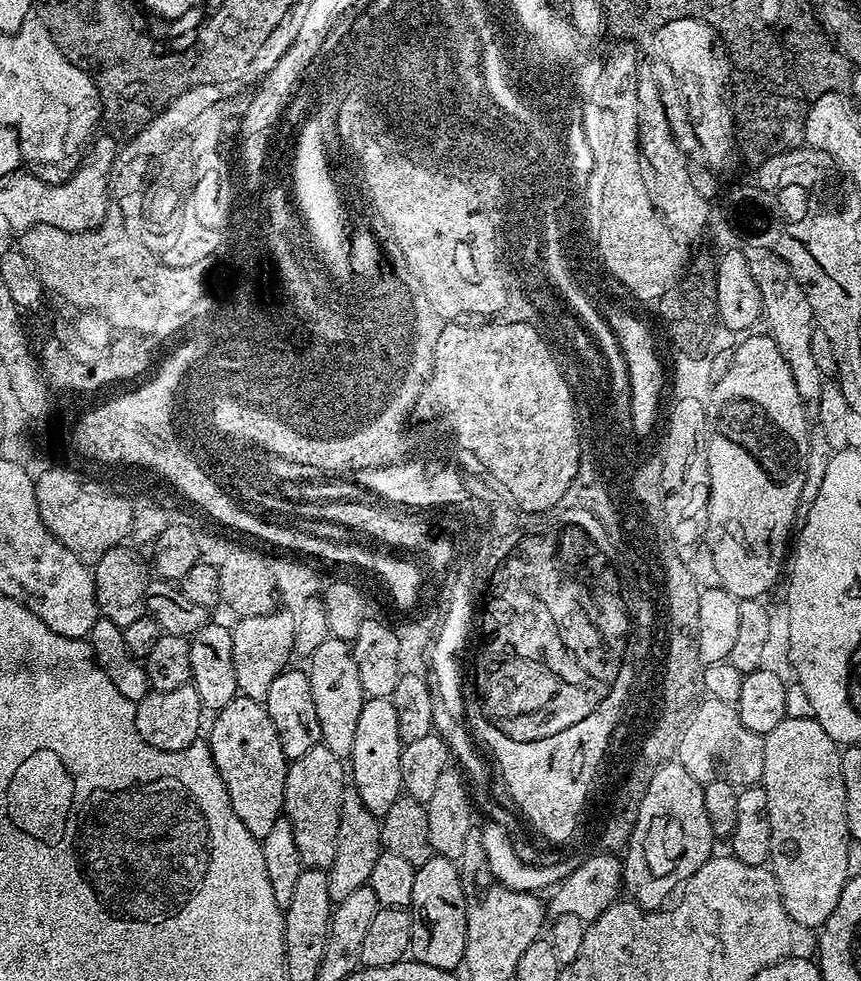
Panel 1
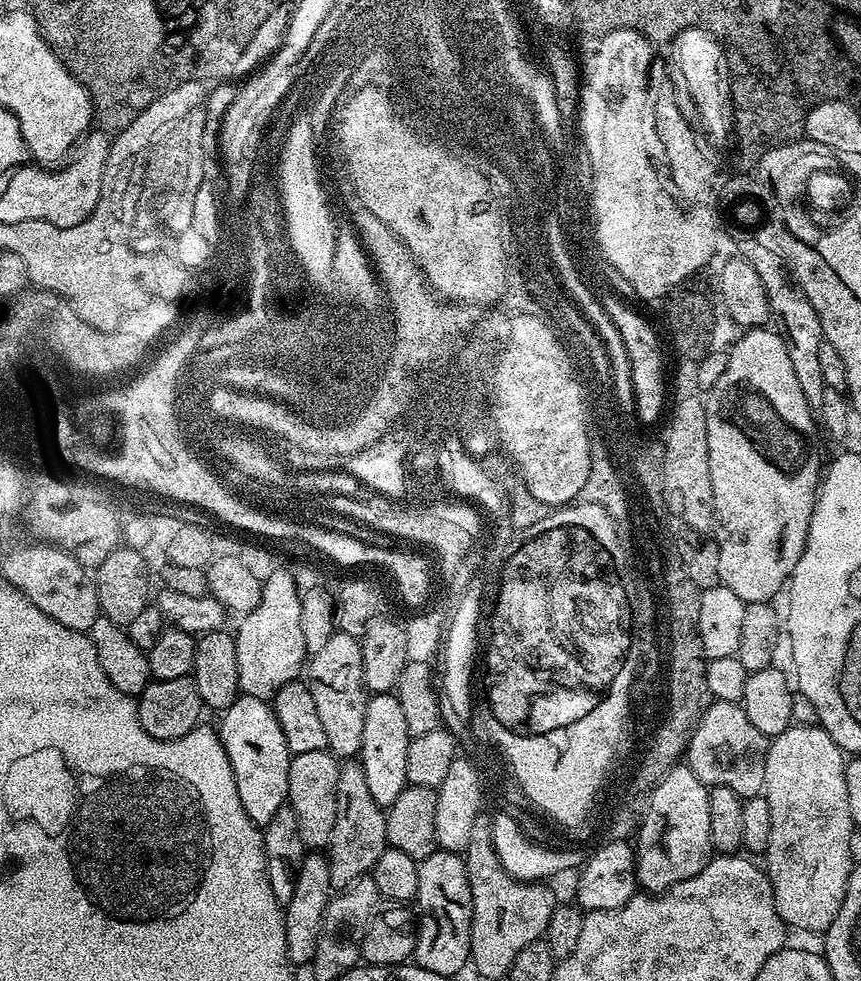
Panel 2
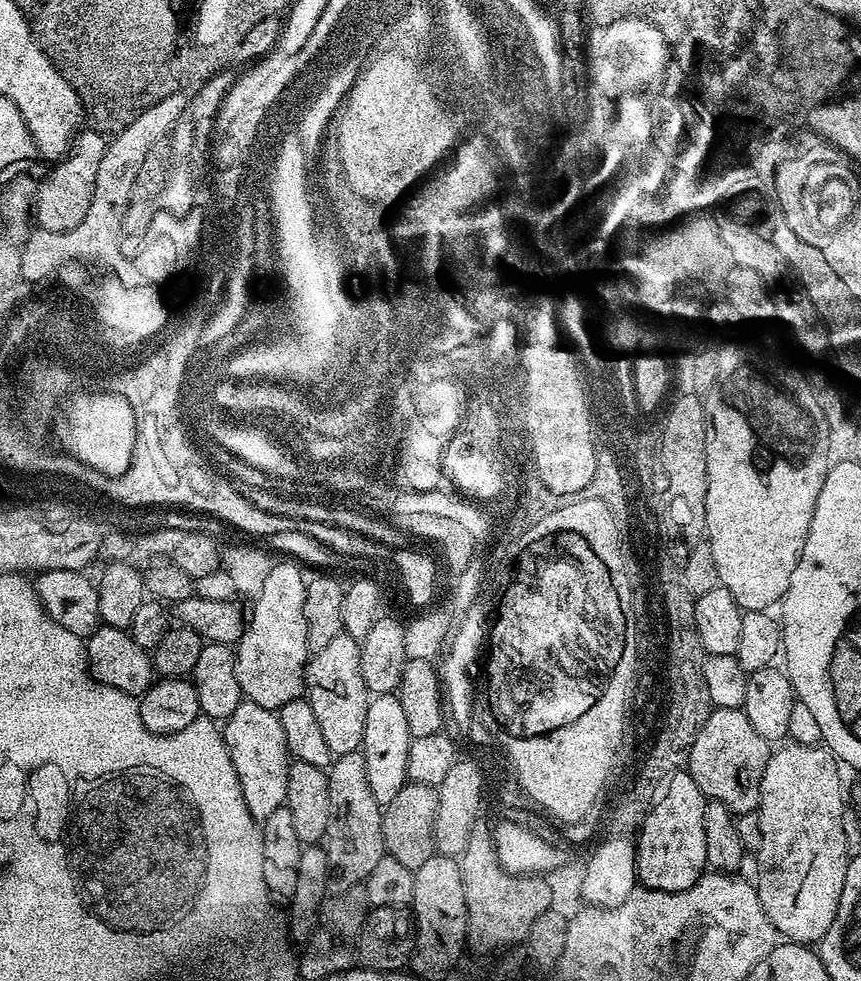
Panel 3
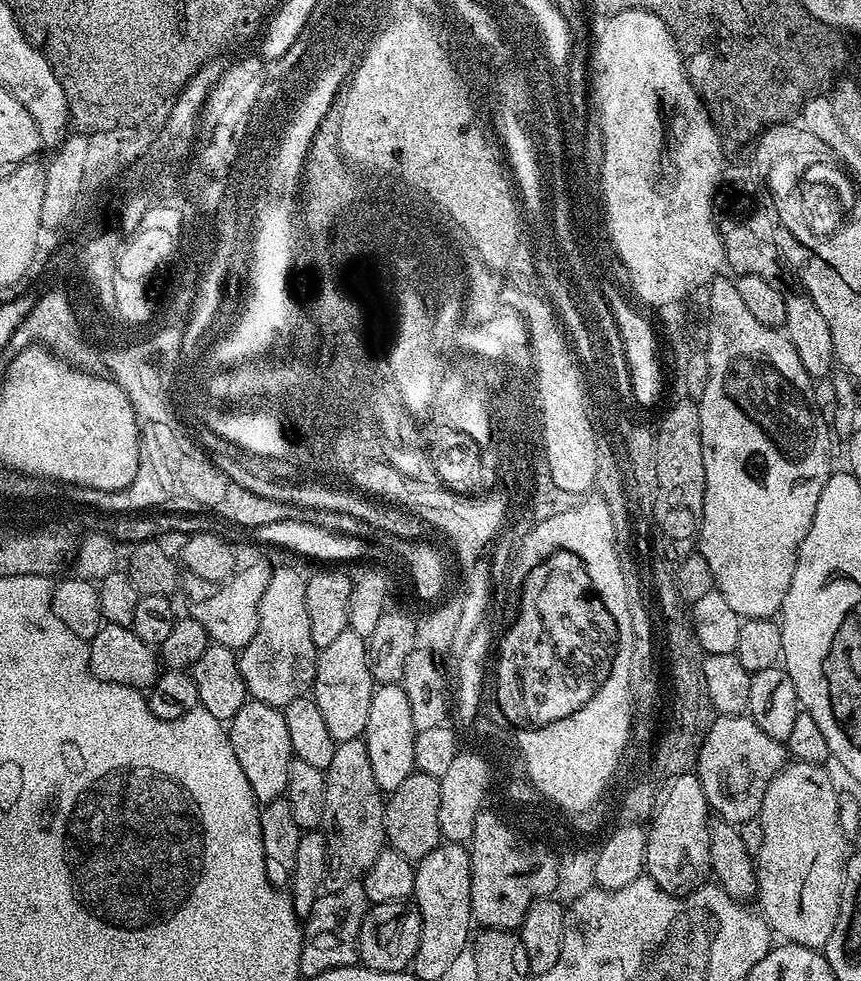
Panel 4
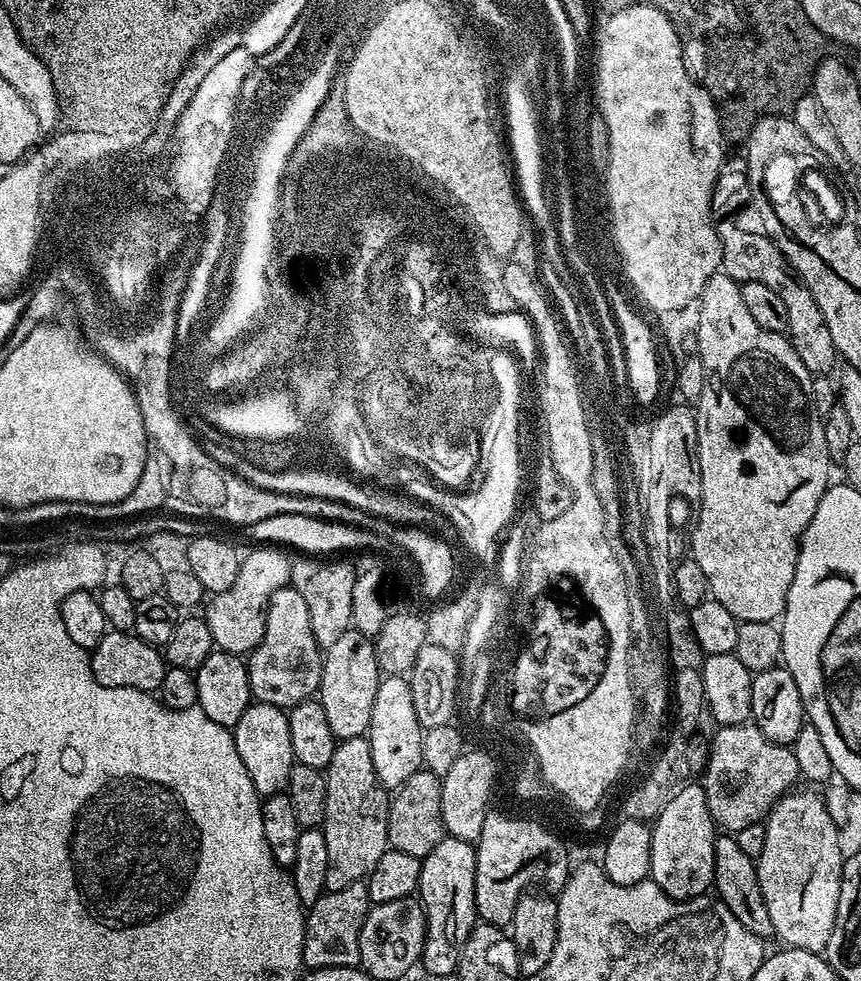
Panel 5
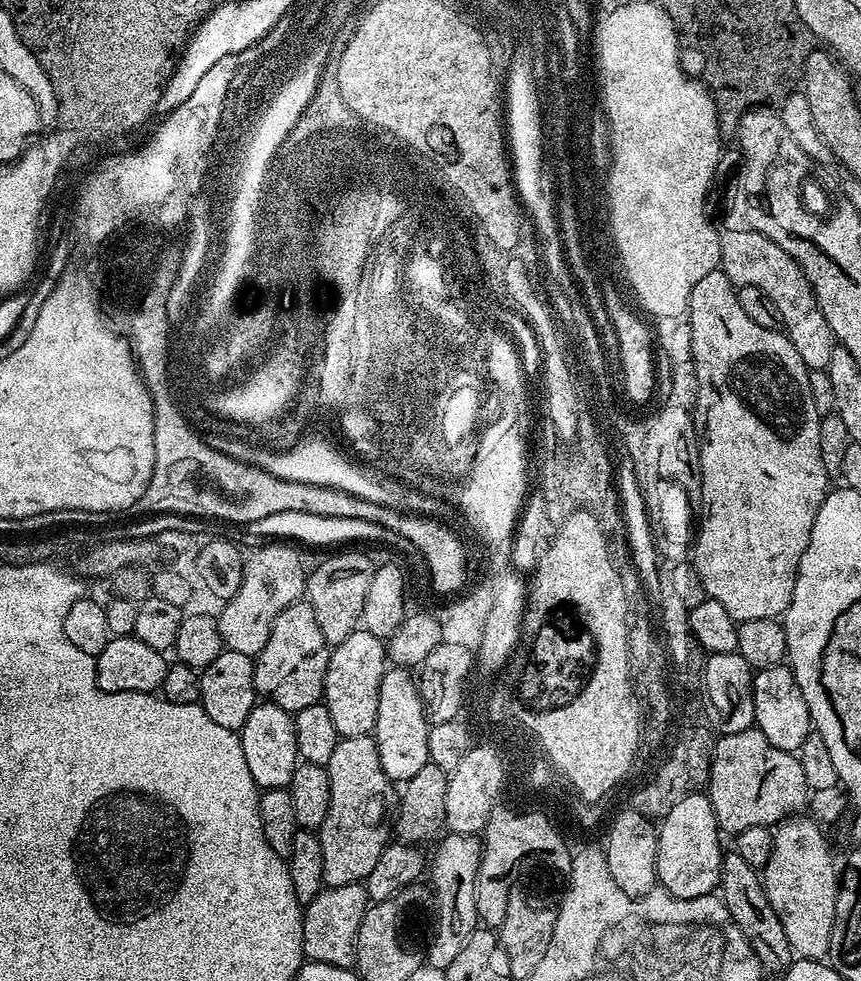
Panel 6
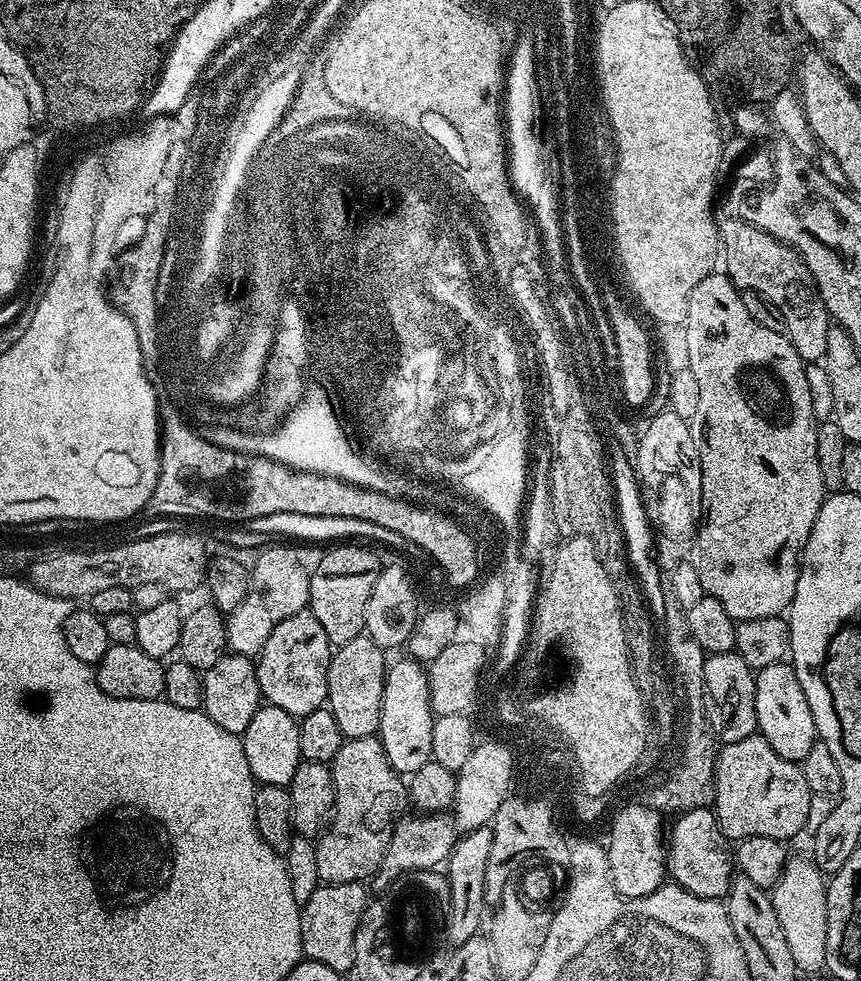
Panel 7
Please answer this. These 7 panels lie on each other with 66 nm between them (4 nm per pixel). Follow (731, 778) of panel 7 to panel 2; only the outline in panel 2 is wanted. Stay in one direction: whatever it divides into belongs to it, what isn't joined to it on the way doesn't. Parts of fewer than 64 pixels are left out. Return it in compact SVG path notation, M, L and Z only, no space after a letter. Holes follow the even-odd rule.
M712 700L701 711L700 718L695 722L692 736L688 740L686 749L686 764L692 769L698 779L703 784L711 786L713 782L718 782L718 786L727 786L726 780L732 780L732 772L740 772L740 797L751 798L759 796L764 790L764 763L768 753L769 737L763 736L755 726L750 723L750 718L746 718L743 707L734 702L725 700Z

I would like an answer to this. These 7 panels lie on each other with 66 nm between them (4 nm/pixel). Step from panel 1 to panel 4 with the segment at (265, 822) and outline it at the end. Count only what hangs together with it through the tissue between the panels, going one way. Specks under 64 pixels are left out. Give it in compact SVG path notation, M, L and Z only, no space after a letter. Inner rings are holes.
M249 698L242 710L234 714L227 729L234 746L234 758L238 758L238 766L242 766L242 774L246 774L246 782L250 782L250 790L254 790L257 801L281 799L288 790L286 770L294 758L283 711Z

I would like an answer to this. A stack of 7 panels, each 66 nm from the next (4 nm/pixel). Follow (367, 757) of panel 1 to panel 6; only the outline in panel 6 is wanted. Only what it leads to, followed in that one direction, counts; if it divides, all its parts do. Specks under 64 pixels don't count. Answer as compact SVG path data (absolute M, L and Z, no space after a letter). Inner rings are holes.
M392 666L385 671L378 694L378 718L374 729L374 739L378 746L378 758L382 758L382 770L393 782L403 782L414 778L428 758L429 722L424 716L424 699L420 696L417 681L410 677L409 669Z

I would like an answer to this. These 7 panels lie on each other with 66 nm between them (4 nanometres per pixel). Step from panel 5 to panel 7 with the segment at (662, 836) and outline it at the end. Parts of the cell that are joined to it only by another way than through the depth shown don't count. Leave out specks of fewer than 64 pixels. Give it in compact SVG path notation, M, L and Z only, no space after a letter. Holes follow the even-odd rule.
M708 806L690 808L675 819L676 825L673 828L671 825L670 839L666 844L671 879L690 894L707 900L727 897L734 879L734 852L728 837L720 831L715 811Z

